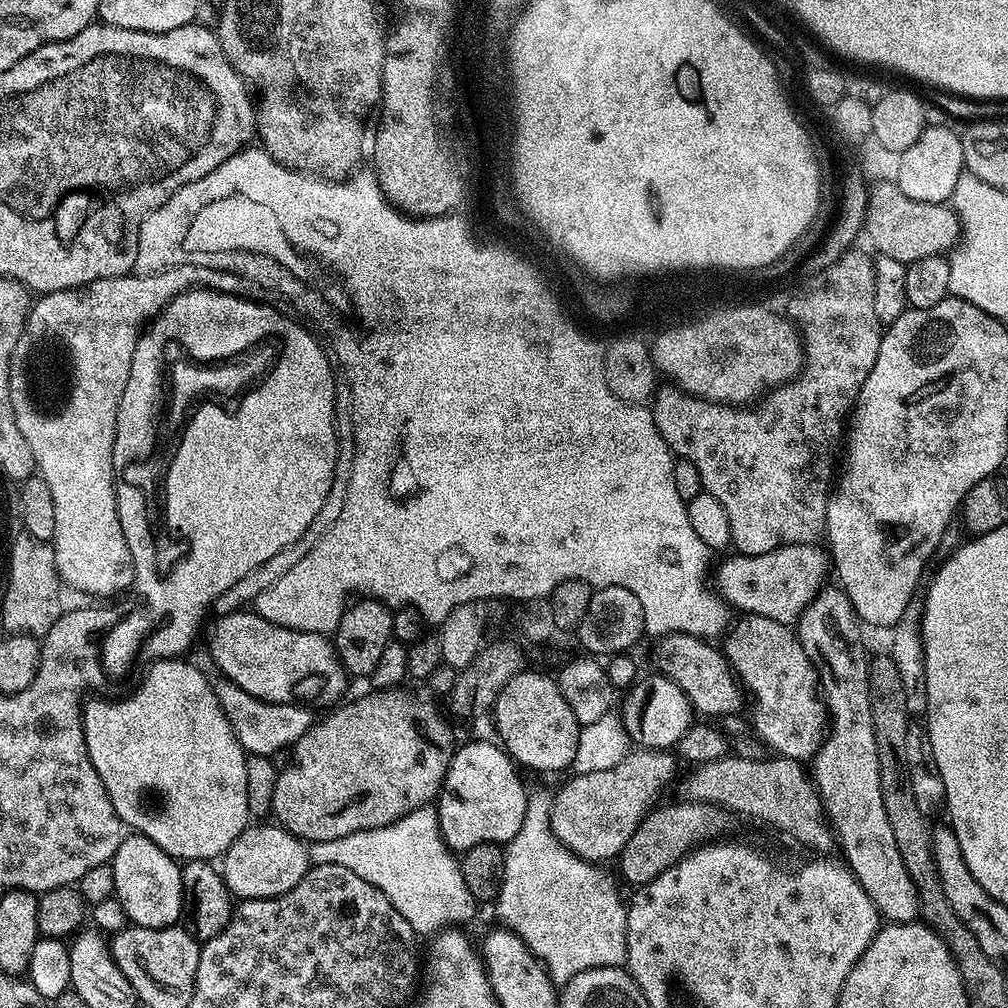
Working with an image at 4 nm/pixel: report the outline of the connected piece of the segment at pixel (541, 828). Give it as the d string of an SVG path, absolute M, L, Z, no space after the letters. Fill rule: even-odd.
M533 791L528 798L526 806L526 818L522 822L522 830L518 830L518 834L514 834L514 838L509 840L504 848L504 877L502 878L502 886L500 893L496 895L494 907L500 915L500 920L505 929L513 932L522 940L524 945L536 955L537 960L543 964L544 969L548 971L548 977L552 979L552 983L557 986L563 986L568 983L570 978L574 978L578 974L582 974L591 968L618 968L627 961L628 947L626 946L626 922L628 921L628 910L626 907L625 897L620 897L620 892L616 889L616 884L612 881L612 876L608 872L603 872L599 863L591 860L584 860L580 856L575 856L565 844L563 844L554 834L552 823L550 822L550 810L552 809L553 793L535 792Z

